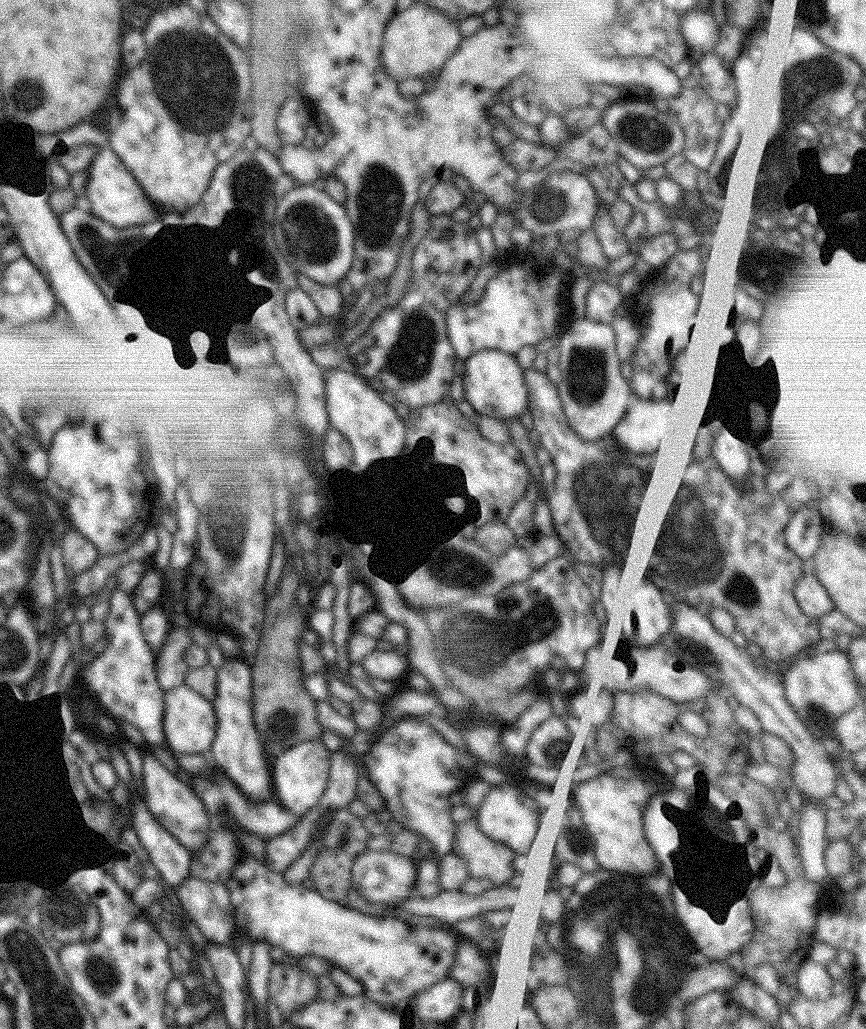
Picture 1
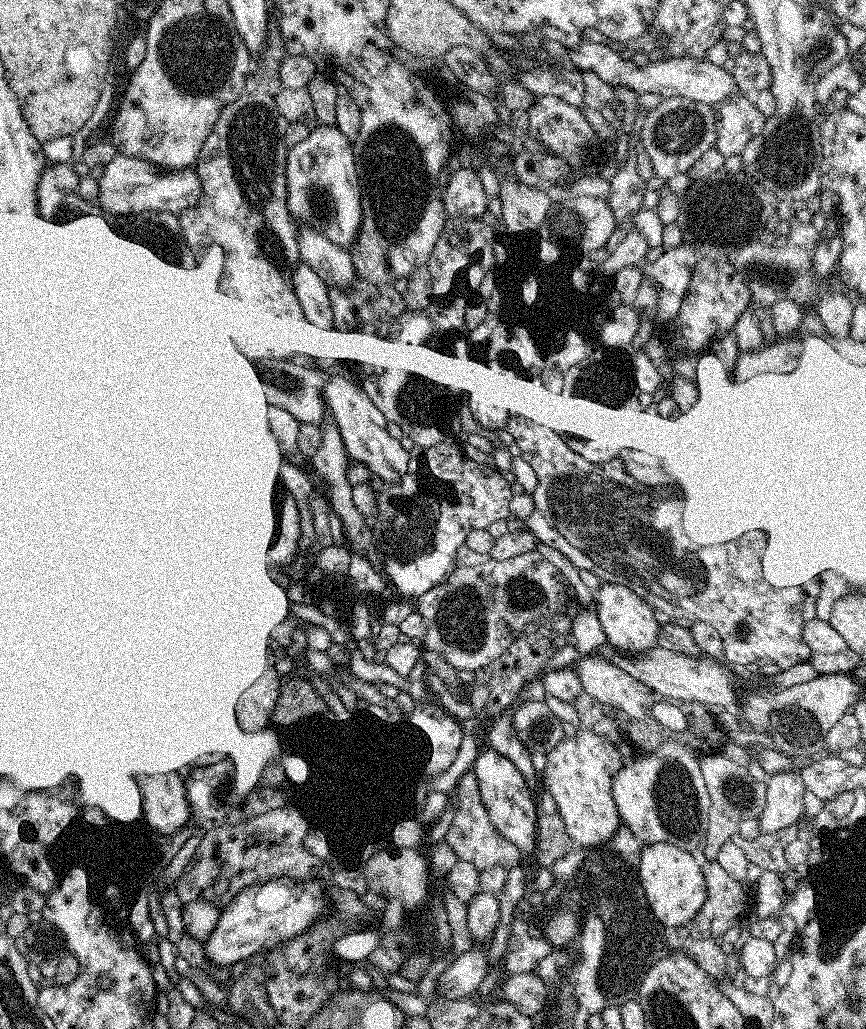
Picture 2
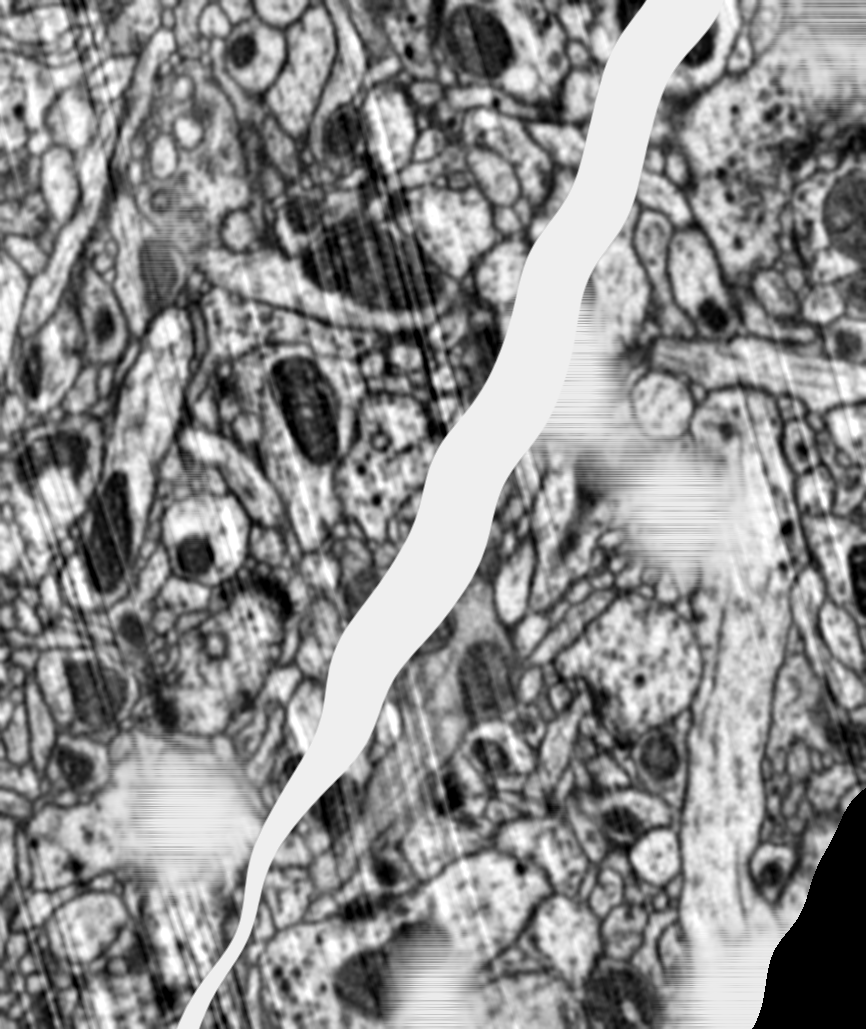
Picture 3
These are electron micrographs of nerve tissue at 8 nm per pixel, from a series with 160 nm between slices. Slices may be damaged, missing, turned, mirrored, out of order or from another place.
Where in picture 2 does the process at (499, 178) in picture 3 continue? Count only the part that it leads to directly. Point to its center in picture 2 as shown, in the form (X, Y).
(397, 871)

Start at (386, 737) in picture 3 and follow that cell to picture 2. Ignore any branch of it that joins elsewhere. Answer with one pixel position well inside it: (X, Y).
(312, 291)

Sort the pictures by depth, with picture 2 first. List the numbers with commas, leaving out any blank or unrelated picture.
2, 1, 3

